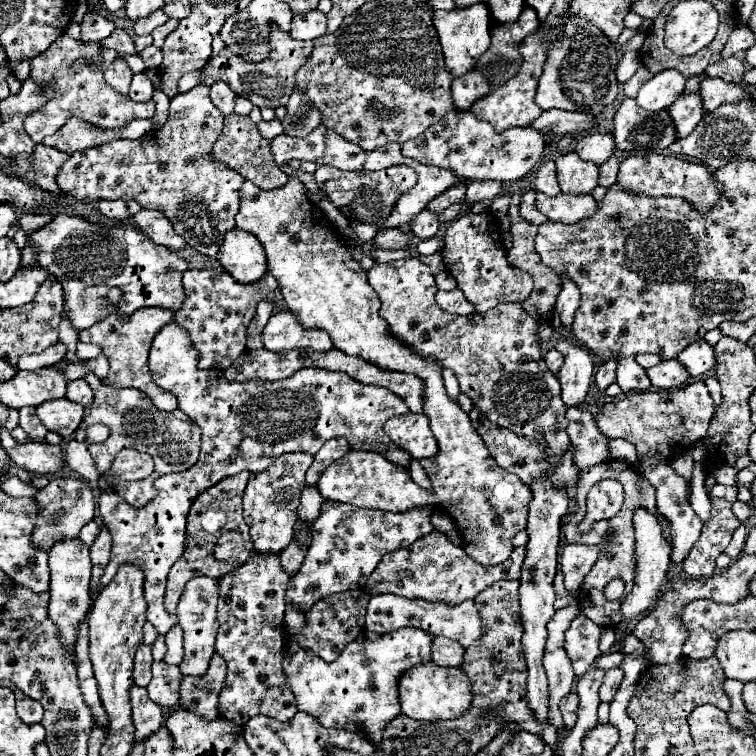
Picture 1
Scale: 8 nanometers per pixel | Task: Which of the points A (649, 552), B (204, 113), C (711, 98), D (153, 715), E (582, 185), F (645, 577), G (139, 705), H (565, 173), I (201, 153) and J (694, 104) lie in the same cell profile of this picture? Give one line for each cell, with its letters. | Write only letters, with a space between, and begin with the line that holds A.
A F
B I
C
D G
E H
J

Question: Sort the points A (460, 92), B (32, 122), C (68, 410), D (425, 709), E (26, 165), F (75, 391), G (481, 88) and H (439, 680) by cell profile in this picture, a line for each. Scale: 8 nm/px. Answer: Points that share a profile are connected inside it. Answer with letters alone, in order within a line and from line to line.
A G
B
C
D H
E
F

